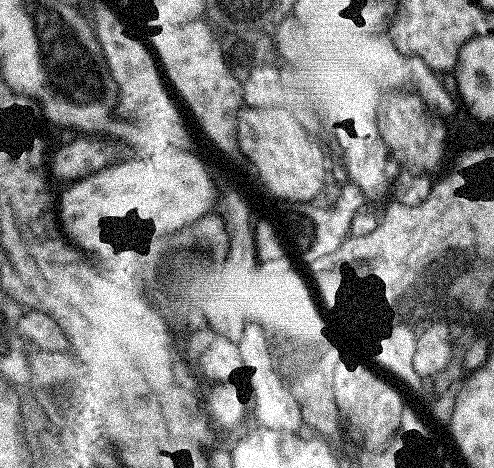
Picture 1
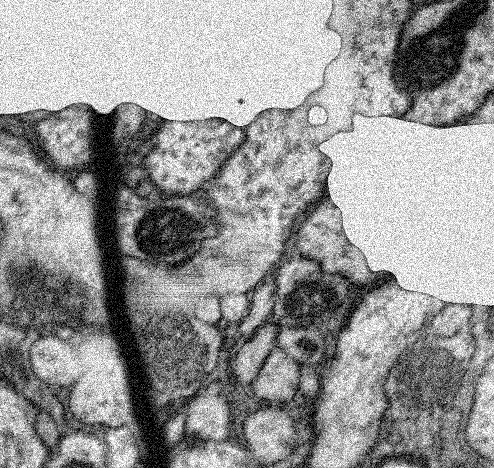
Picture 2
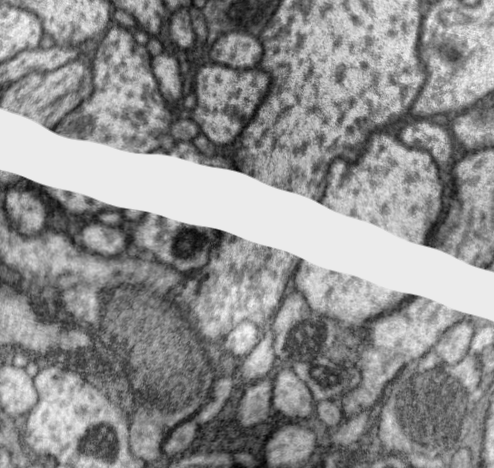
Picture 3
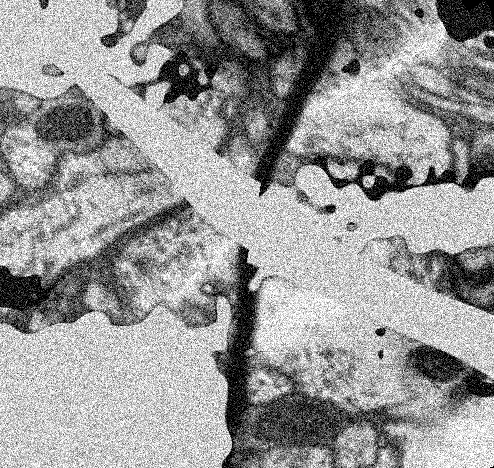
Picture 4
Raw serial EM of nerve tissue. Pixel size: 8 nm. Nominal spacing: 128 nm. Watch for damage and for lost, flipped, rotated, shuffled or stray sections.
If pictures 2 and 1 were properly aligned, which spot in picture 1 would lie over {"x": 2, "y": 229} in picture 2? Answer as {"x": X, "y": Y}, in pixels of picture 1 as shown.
{"x": 491, "y": 231}

